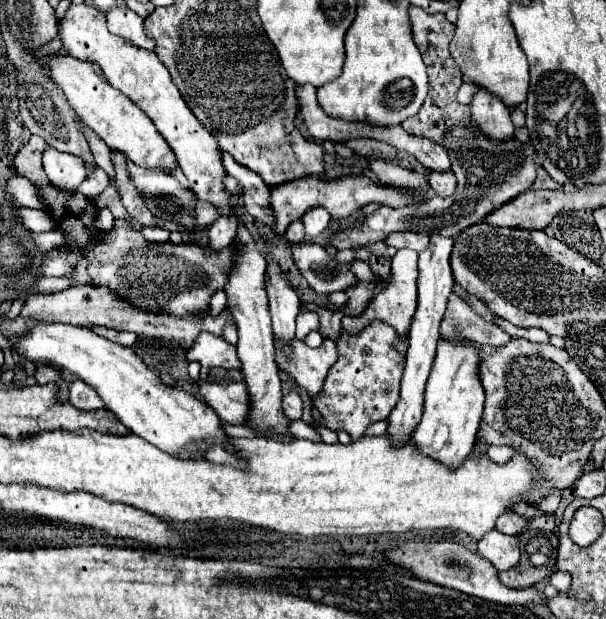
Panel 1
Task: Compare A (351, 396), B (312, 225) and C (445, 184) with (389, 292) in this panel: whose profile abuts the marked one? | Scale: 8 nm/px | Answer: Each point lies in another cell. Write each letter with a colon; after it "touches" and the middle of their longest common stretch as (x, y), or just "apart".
A: touches (383, 322)
B: apart
C: apart

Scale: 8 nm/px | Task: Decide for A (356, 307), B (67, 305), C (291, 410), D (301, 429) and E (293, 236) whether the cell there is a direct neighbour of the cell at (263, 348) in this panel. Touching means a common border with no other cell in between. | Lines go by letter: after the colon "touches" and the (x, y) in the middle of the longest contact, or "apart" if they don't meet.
A: apart
B: touches (231, 313)
C: touches (282, 409)
D: touches (287, 428)
E: apart

